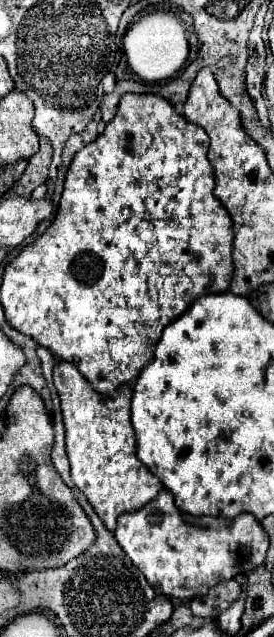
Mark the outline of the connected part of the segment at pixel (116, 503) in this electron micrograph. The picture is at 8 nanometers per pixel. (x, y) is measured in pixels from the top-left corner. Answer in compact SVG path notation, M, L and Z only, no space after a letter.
M65 360L53 368L53 382L61 398L71 478L87 496L105 526L115 530L115 520L119 514L139 510L163 488L159 478L153 476L137 458L135 430L131 426L131 394L121 392L119 396L111 398L95 392L81 372Z

